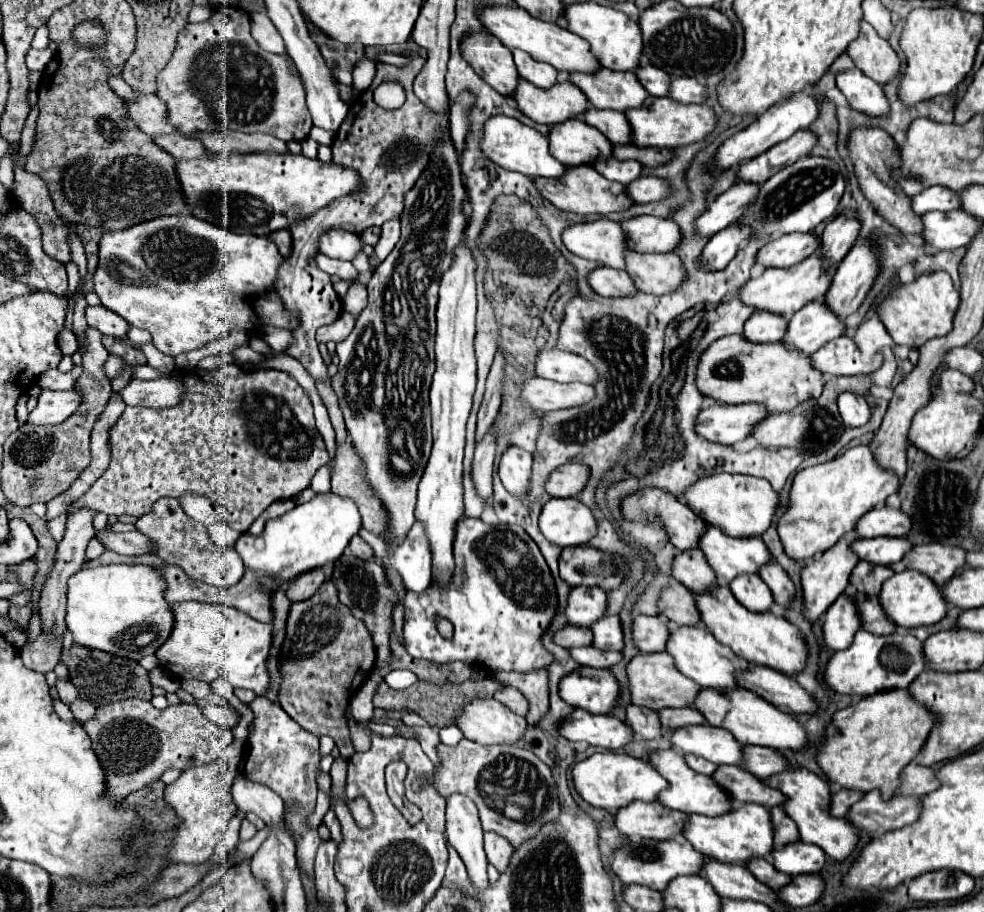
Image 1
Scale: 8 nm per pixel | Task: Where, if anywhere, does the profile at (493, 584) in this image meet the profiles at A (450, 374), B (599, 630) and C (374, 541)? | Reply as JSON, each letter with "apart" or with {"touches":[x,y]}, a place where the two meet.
{"A":{"touches":[452,555]},"B":"apart","C":{"touches":[419,591]}}

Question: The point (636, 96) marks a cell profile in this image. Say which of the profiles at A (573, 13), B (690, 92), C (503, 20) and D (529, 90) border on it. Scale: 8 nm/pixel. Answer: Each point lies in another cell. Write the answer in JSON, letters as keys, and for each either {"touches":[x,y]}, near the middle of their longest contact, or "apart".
{"A":{"touches":[616,69]},"B":"apart","C":{"touches":[583,71]},"D":{"touches":[578,89]}}

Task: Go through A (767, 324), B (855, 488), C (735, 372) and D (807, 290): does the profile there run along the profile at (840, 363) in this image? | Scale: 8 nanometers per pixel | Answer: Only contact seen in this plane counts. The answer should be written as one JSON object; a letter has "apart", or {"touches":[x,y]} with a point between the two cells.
{"A":"apart","B":"apart","C":{"touches":[814,368]},"D":"apart"}

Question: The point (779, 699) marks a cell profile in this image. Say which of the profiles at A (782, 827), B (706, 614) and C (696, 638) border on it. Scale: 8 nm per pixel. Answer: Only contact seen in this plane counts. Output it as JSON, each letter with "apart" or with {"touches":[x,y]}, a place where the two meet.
{"A":"apart","B":{"touches":[770,667]},"C":{"touches":[737,672]}}

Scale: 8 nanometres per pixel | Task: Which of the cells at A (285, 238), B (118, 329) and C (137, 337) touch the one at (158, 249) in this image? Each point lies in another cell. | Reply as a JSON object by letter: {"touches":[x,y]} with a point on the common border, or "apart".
{"A":{"touches":[276,246]},"B":{"touches":[116,313]},"C":{"touches":[143,329]}}

